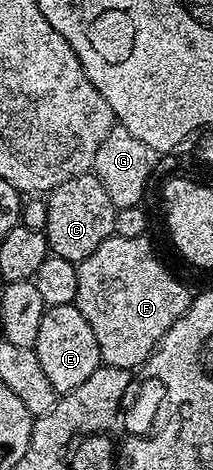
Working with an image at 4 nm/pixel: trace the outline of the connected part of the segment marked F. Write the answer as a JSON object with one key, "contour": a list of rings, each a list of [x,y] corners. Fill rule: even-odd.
{"contour":[[[110,235],[105,241],[101,241],[101,245],[97,245],[97,249],[93,249],[93,253],[89,253],[89,257],[85,257],[85,261],[81,261],[77,265],[77,297],[74,304],[77,309],[81,309],[81,317],[85,317],[85,321],[89,321],[89,326],[93,329],[93,337],[97,337],[97,349],[99,350],[100,360],[109,366],[115,366],[117,369],[134,372],[135,367],[142,368],[147,360],[151,358],[151,354],[158,348],[159,342],[165,337],[165,333],[169,333],[169,329],[178,319],[187,311],[187,306],[192,301],[192,292],[187,292],[187,287],[155,256],[155,247],[150,243],[147,235],[141,237],[121,237],[120,235]]]}

